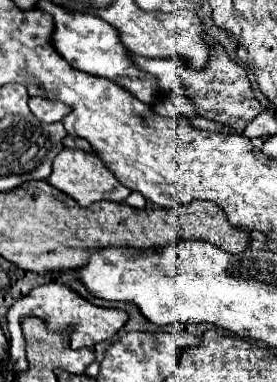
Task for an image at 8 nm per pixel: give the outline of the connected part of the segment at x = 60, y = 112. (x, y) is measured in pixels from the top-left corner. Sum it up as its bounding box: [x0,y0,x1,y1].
[29,97,69,123]

